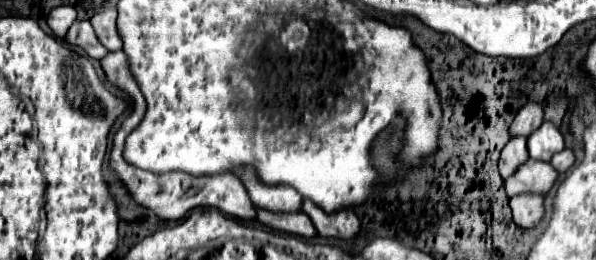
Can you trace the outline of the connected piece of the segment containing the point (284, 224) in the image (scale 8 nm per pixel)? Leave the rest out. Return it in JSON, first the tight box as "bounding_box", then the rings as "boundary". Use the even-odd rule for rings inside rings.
{"bounding_box":[256,207,316,237],"boundary":[[[256,207],[256,219],[276,231],[286,231],[286,233],[294,233],[294,235],[302,235],[302,237],[316,235],[316,229],[314,229],[310,217],[302,211],[276,213],[276,211]]]}

